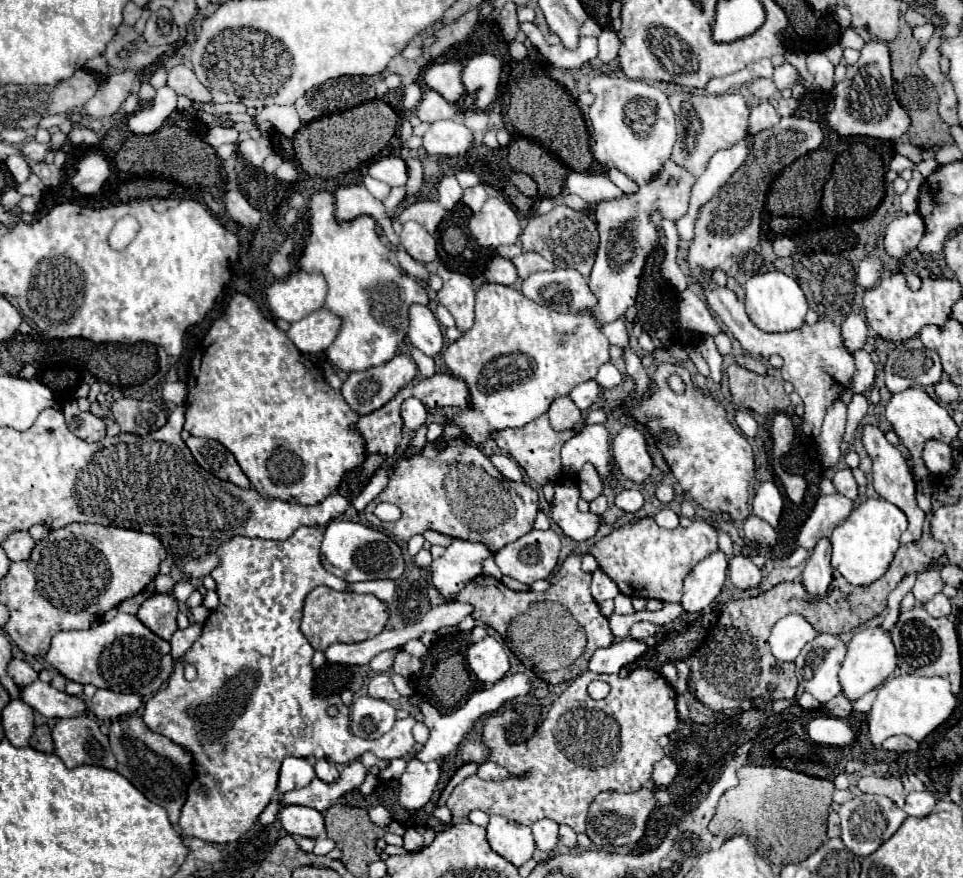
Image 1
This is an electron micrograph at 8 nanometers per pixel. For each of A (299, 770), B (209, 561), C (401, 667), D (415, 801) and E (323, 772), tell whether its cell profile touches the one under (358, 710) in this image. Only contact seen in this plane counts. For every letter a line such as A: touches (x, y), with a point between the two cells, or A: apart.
A: apart
B: apart
C: apart
D: apart
E: apart

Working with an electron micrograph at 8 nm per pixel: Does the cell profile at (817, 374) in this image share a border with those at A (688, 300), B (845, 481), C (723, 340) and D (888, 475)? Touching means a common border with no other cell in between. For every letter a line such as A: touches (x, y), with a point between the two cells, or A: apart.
A: touches (711, 311)
B: apart
C: touches (729, 334)
D: apart

